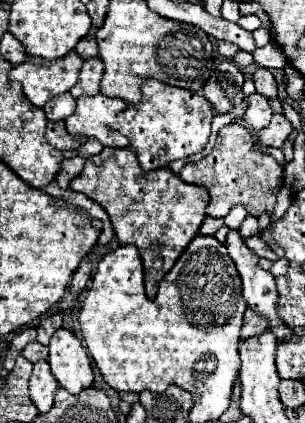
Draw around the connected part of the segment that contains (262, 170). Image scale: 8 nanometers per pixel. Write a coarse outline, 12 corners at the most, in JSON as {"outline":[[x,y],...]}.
{"outline":[[222,127],[180,179],[208,189],[206,215],[274,215],[284,167],[252,131]]}

